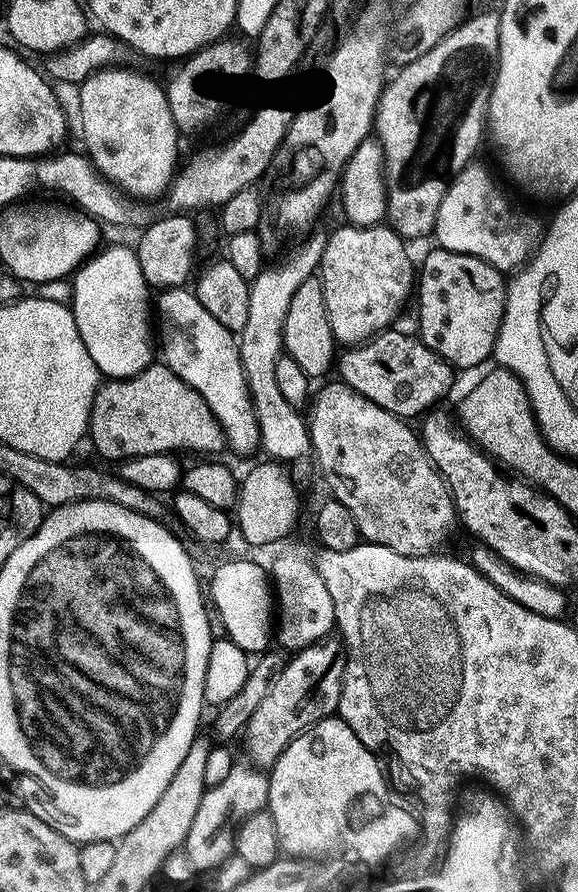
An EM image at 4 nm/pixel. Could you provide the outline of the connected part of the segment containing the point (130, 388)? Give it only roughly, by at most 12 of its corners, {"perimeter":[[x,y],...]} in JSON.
{"perimeter":[[171,370],[105,391],[94,447],[135,467],[204,458],[220,427]]}

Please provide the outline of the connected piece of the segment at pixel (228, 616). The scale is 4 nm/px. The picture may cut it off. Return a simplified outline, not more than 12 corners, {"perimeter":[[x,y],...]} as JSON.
{"perimeter":[[254,565],[211,569],[210,600],[227,639],[256,650],[270,596]]}

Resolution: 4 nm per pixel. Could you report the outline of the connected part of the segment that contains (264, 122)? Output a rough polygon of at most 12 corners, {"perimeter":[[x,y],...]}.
{"perimeter":[[273,102],[223,153],[189,157],[167,207],[190,212],[259,183],[295,121]]}

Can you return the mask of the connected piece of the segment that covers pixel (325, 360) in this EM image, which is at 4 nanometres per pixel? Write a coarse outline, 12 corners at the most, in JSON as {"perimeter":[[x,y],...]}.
{"perimeter":[[327,277],[299,281],[288,342],[324,382],[344,349],[334,327]]}

